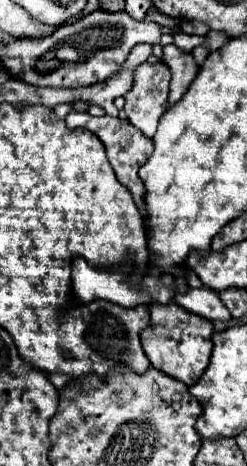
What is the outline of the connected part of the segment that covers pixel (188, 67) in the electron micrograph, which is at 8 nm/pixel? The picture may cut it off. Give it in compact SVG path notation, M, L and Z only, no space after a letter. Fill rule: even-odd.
M166 45L164 47L164 59L162 59L170 71L172 71L172 81L170 81L170 97L168 105L174 105L180 101L180 97L186 93L188 85L194 81L198 73L198 65L194 63L192 55L182 53L176 45Z

